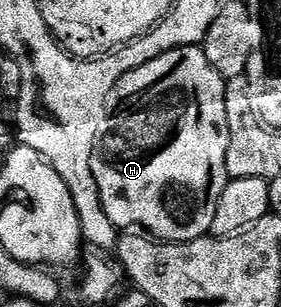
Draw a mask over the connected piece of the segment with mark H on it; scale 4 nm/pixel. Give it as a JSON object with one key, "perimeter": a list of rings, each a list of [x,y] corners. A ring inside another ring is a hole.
{"perimeter":[[[185,46],[169,50],[145,62],[145,66],[137,66],[137,70],[122,76],[115,84],[113,96],[116,101],[123,100],[123,109],[116,116],[115,113],[108,115],[99,127],[99,137],[95,140],[91,159],[93,178],[97,182],[101,206],[105,214],[109,214],[109,222],[113,222],[113,226],[120,230],[142,230],[163,242],[186,242],[208,235],[213,226],[213,214],[217,214],[217,202],[229,179],[225,166],[225,158],[231,141],[231,127],[227,121],[227,81],[221,74],[217,74],[217,70],[213,70],[213,66],[209,66],[209,58],[205,58],[202,47]]]}

